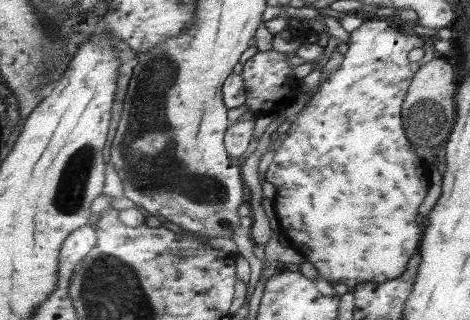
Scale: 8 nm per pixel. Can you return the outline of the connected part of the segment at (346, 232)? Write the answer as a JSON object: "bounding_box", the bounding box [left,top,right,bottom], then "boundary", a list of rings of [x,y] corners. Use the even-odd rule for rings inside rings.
{"bounding_box":[265,17,442,288],"boundary":[[[390,17],[372,18],[364,25],[350,34],[348,51],[345,53],[343,64],[330,75],[318,91],[313,91],[310,101],[300,113],[297,119],[290,125],[285,136],[282,137],[281,145],[274,151],[274,160],[270,164],[265,175],[267,181],[272,183],[280,193],[273,200],[277,219],[279,220],[279,231],[288,239],[291,247],[302,253],[304,259],[311,261],[319,271],[320,277],[345,284],[348,288],[356,287],[364,282],[384,283],[396,279],[405,273],[413,255],[419,251],[423,238],[422,227],[418,226],[418,211],[430,191],[430,167],[416,153],[416,147],[410,143],[409,135],[403,125],[403,105],[407,99],[410,85],[413,83],[414,75],[426,63],[442,55],[434,48],[436,38],[420,37],[418,33],[406,35],[406,31],[398,31],[394,23],[390,23]]]}

